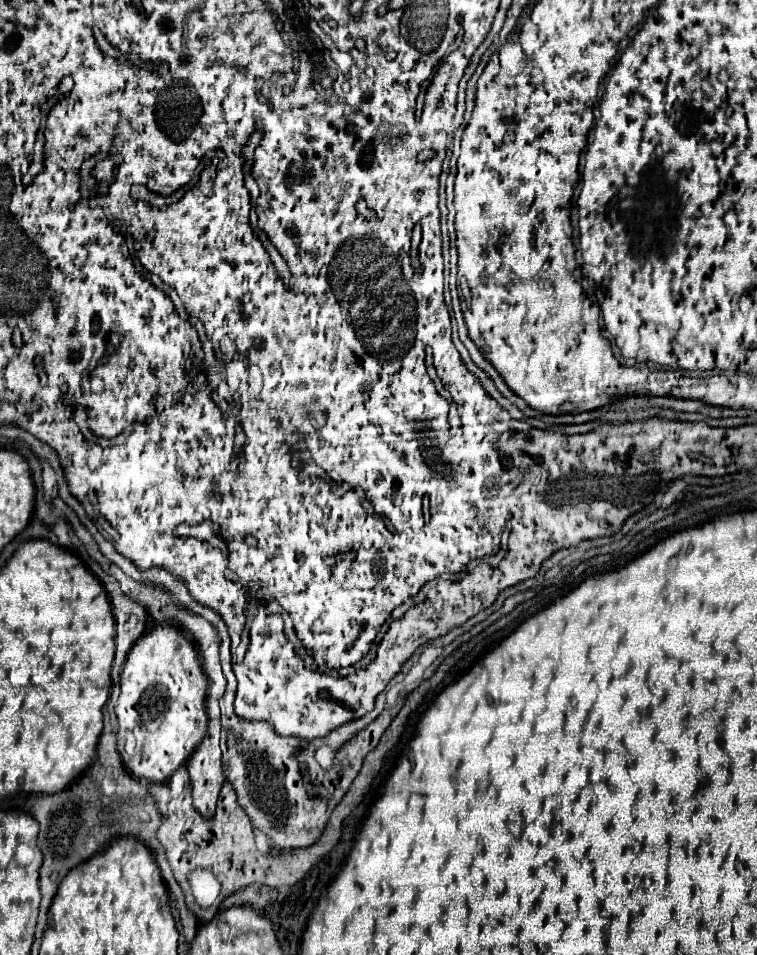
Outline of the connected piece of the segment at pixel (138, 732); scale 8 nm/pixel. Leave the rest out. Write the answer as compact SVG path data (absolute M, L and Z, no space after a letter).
M149 628L149 632L145 632L137 640L125 660L121 672L121 694L115 704L115 714L119 720L117 750L129 774L133 774L135 778L145 778L149 782L169 782L171 774L189 760L189 756L201 742L201 736L205 736L205 696L207 680L205 672L201 672L195 644L191 640L185 640L185 636L177 632L177 628Z

